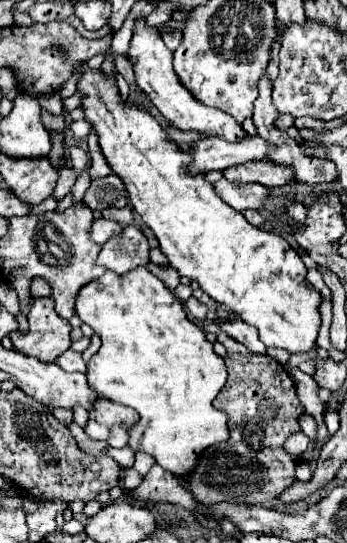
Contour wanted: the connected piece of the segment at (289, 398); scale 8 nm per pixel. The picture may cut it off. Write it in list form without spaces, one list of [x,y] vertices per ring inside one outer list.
[[[219,333],[217,341],[221,341],[227,349],[225,365],[229,379],[215,397],[213,405],[229,415],[229,439],[209,447],[201,455],[197,469],[183,479],[181,485],[205,505],[223,501],[267,505],[297,481],[295,467],[301,463],[301,459],[289,455],[283,445],[289,435],[301,431],[299,417],[305,413],[305,409],[295,393],[291,375],[281,363],[269,355],[251,353],[245,345],[227,337],[225,333]]]

